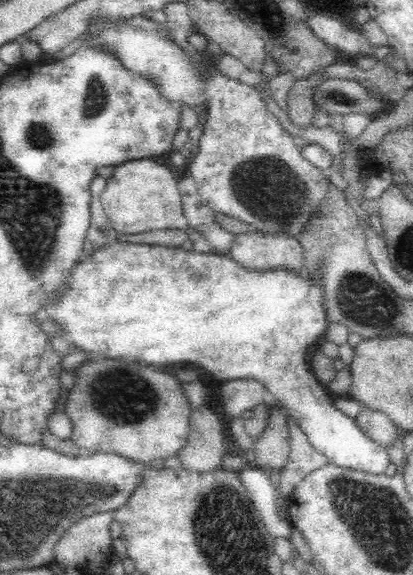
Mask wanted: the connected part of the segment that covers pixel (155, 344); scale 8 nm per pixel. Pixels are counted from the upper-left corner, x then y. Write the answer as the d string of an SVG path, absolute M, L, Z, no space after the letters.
M114 240L98 248L93 248L87 255L82 255L78 260L75 260L63 274L62 282L50 294L44 294L44 298L38 300L36 314L52 320L62 337L70 342L72 350L76 348L88 358L90 356L96 356L96 358L102 358L102 356L104 358L134 358L134 360L144 362L146 366L154 366L156 370L160 370L162 366L170 366L170 364L192 364L202 368L212 378L221 382L239 379L254 381L254 383L262 385L262 389L272 403L285 409L290 419L294 420L296 426L306 435L310 444L318 452L330 458L330 462L371 475L382 476L390 462L385 447L370 440L370 437L359 431L353 418L337 408L334 404L334 395L319 381L314 368L311 366L311 356L314 356L314 352L320 348L322 341L325 340L330 323L328 311L326 311L326 281L324 273L322 273L324 270L326 270L326 257L321 258L318 268L314 268L314 271L310 271L304 266L300 269L290 268L289 265L274 265L261 269L246 267L245 264L234 260L234 257L230 256L228 252L219 253L214 251L214 248L204 252L196 249L184 250L182 247L133 244Z

